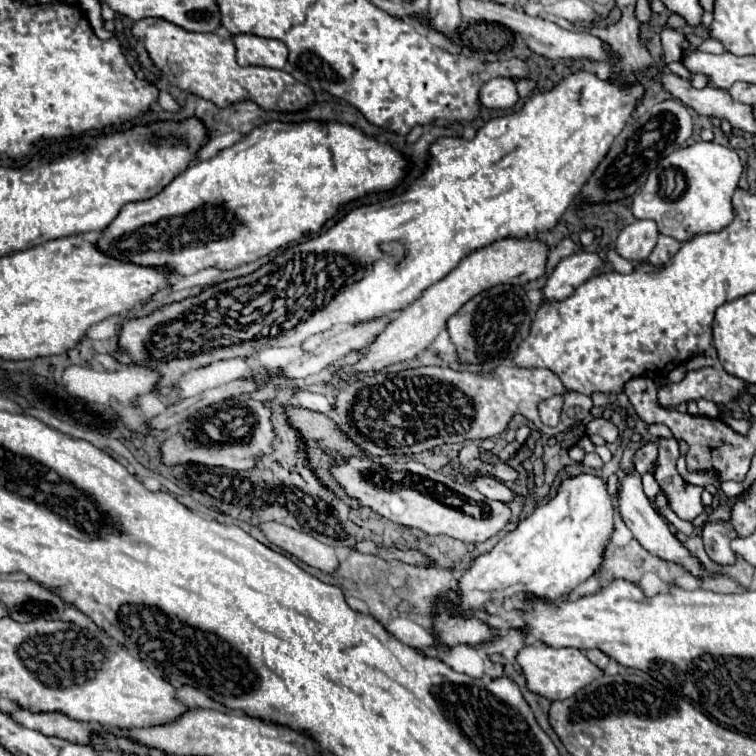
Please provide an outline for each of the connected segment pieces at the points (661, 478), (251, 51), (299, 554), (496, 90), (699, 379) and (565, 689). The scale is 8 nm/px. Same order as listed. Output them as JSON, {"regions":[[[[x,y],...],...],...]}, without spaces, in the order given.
{"regions":[[[[660,438],[658,468],[654,472],[654,478],[662,486],[664,494],[668,496],[670,508],[682,520],[694,520],[698,514],[702,514],[700,494],[704,488],[690,486],[682,480],[682,476],[676,470],[676,458],[678,458],[678,442],[674,438],[670,440]]],[[[238,34],[234,38],[236,58],[240,66],[268,66],[284,68],[288,60],[288,48],[280,40],[260,38],[254,34]]],[[[262,522],[262,524],[258,524],[258,528],[268,538],[268,542],[286,550],[294,558],[298,558],[322,572],[334,572],[338,568],[336,550],[332,546],[318,542],[310,534],[298,532],[290,526],[278,524],[278,522]]],[[[492,78],[480,90],[482,106],[490,110],[510,110],[518,102],[516,84],[510,78]]],[[[698,368],[688,370],[680,382],[658,386],[658,404],[674,408],[690,400],[712,400],[718,406],[728,406],[740,394],[748,392],[748,384],[730,376],[724,368]]],[[[524,646],[518,656],[516,662],[520,664],[524,678],[526,678],[526,686],[530,692],[540,694],[548,700],[564,700],[570,698],[572,694],[576,694],[580,688],[584,688],[586,684],[590,684],[594,678],[602,676],[602,670],[596,668],[584,652],[576,650],[576,648],[552,648],[552,646]]]]}

